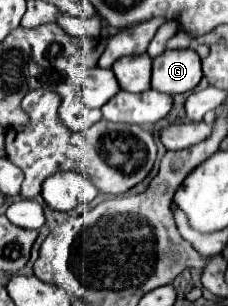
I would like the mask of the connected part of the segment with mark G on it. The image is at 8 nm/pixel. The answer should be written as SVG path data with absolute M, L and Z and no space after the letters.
M165 50L153 60L151 88L173 96L193 90L201 76L201 58L195 50Z

